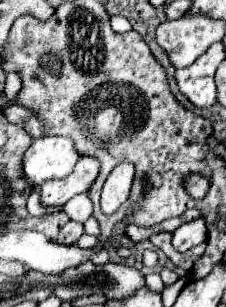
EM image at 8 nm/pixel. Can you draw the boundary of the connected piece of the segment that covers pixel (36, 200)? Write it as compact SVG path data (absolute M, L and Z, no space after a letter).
M33 190L33 192L31 192L27 206L29 206L29 214L33 214L33 216L55 214L55 212L61 212L61 210L63 210L63 206L43 206L43 204L41 204L41 198L39 198L39 192L37 192L37 190Z

